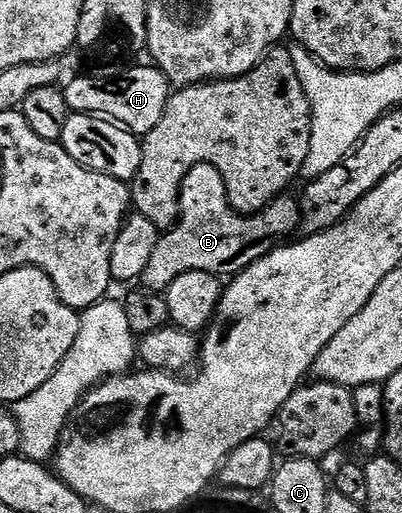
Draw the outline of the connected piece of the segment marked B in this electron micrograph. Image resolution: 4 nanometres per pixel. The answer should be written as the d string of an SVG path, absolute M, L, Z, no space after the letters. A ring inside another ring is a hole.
M197 164L196 166L192 166L188 170L188 174L182 183L182 189L180 190L180 215L178 222L173 228L163 231L161 235L159 235L156 251L152 253L152 258L148 261L148 266L144 266L144 274L142 275L141 283L145 285L149 291L162 294L165 293L168 286L172 286L172 282L176 282L176 278L180 278L180 274L188 274L195 270L199 272L207 272L208 274L212 274L219 278L233 277L235 274L244 271L250 264L256 263L256 261L258 261L262 256L267 256L268 253L273 252L274 249L279 247L279 245L281 245L287 238L293 237L295 235L295 233L293 234L294 231L296 233L299 231L302 215L300 214L298 205L299 201L295 199L295 197L293 200L293 198L290 197L290 194L283 194L277 196L277 198L274 199L263 212L253 212L250 216L243 216L241 212L237 212L236 209L232 207L230 199L226 197L224 178L220 174L220 170L216 170L216 166L212 166L211 164Z

